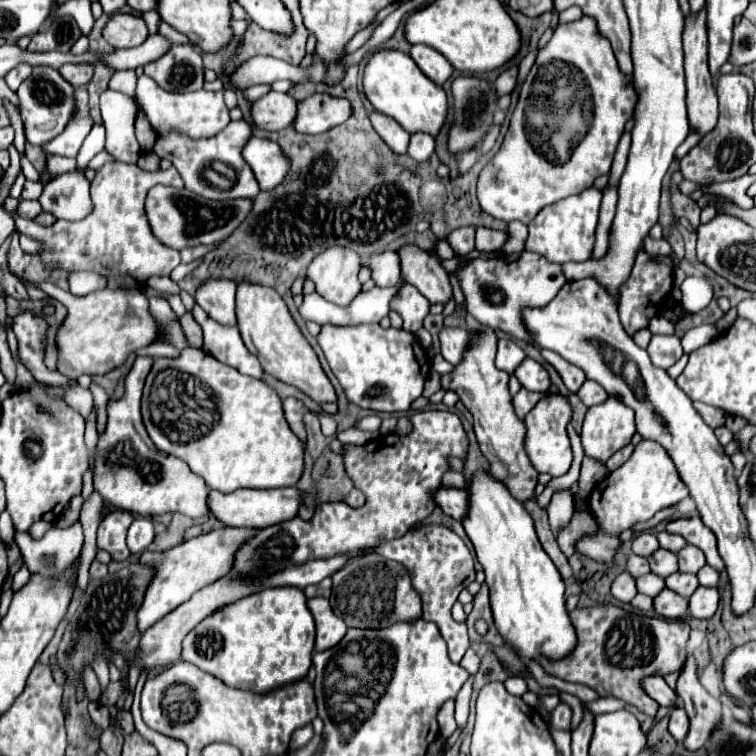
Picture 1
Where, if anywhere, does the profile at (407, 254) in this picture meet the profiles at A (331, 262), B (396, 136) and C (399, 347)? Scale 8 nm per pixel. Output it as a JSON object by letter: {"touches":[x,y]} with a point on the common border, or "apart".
{"A":"apart","B":"apart","C":"apart"}

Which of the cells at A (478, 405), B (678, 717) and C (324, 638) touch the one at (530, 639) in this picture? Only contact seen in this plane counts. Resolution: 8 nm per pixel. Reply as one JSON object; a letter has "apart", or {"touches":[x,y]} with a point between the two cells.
{"A":{"touches":[506,487]},"B":"apart","C":"apart"}

